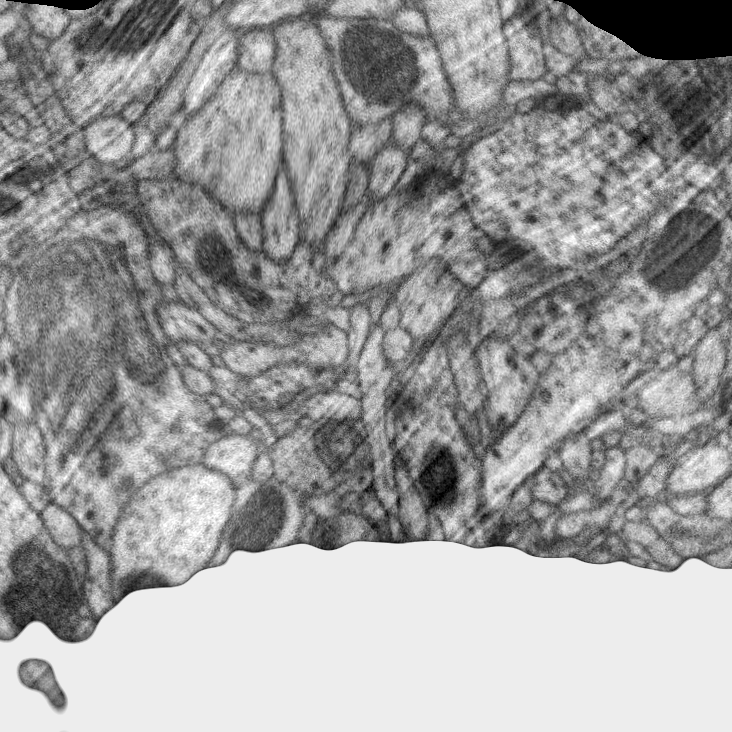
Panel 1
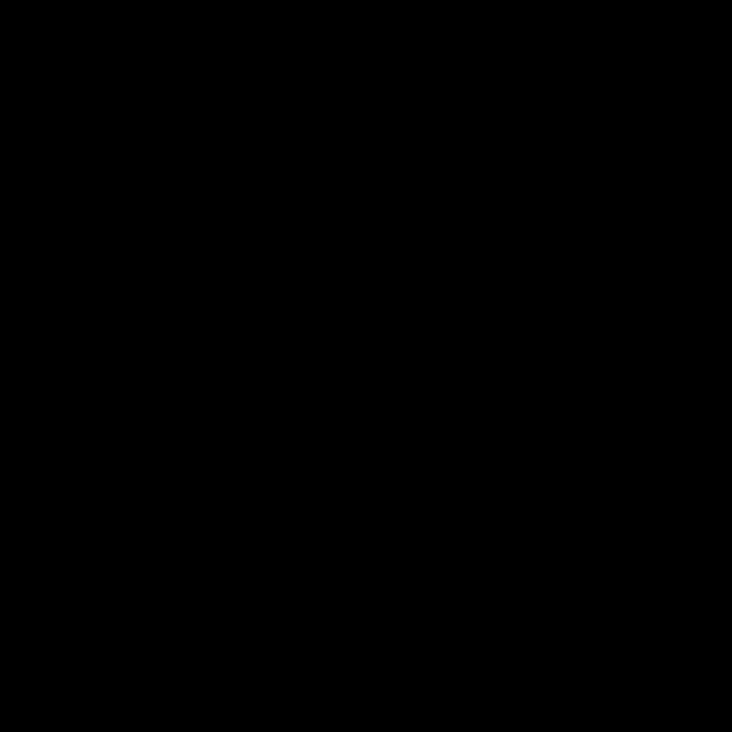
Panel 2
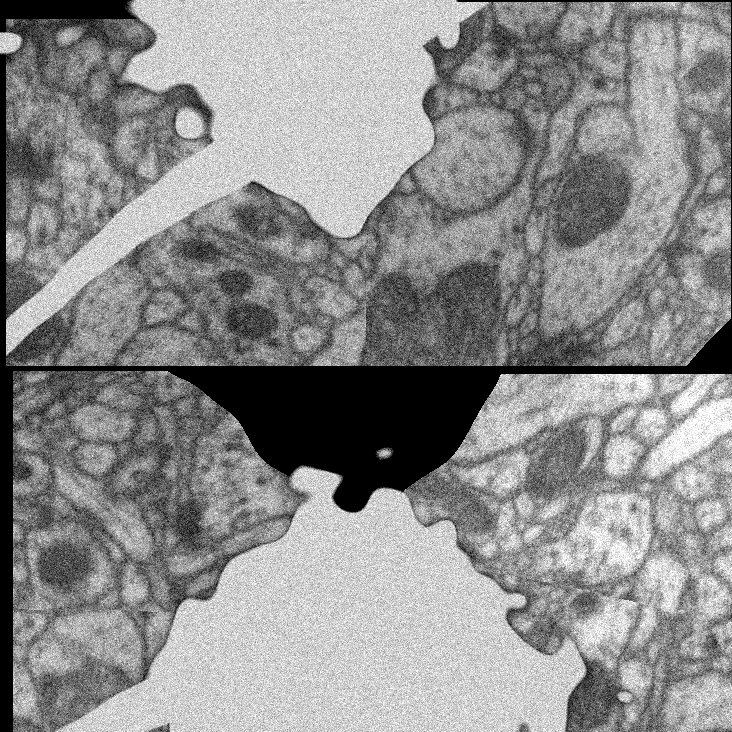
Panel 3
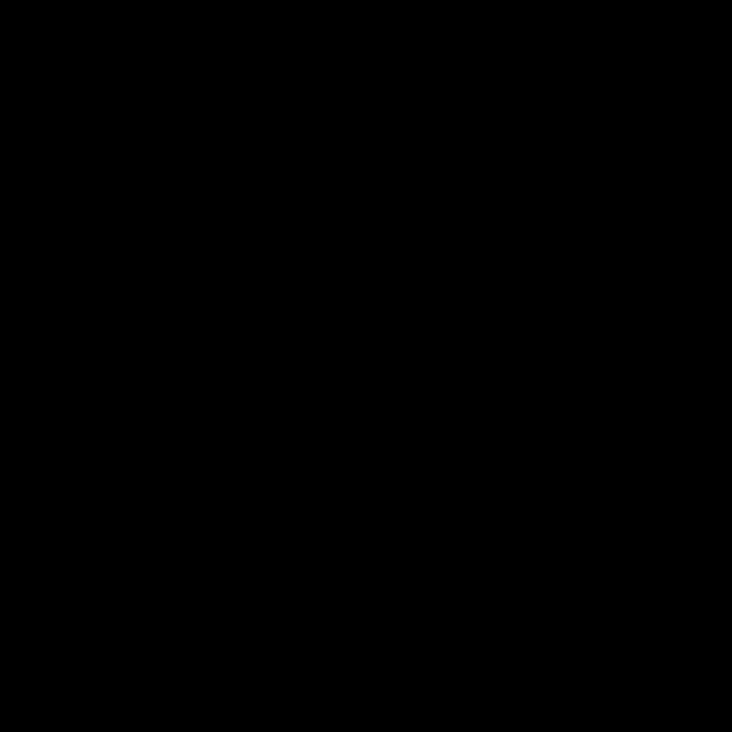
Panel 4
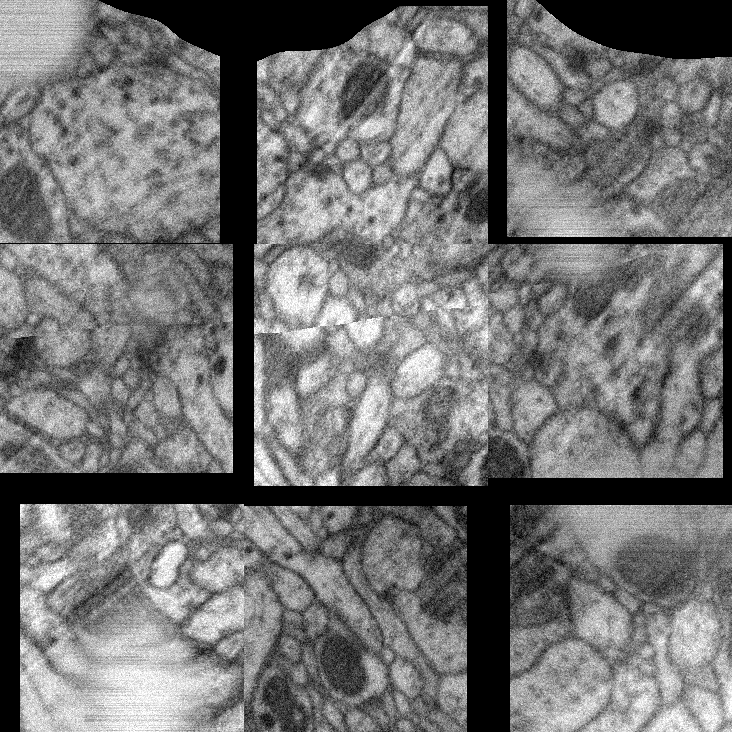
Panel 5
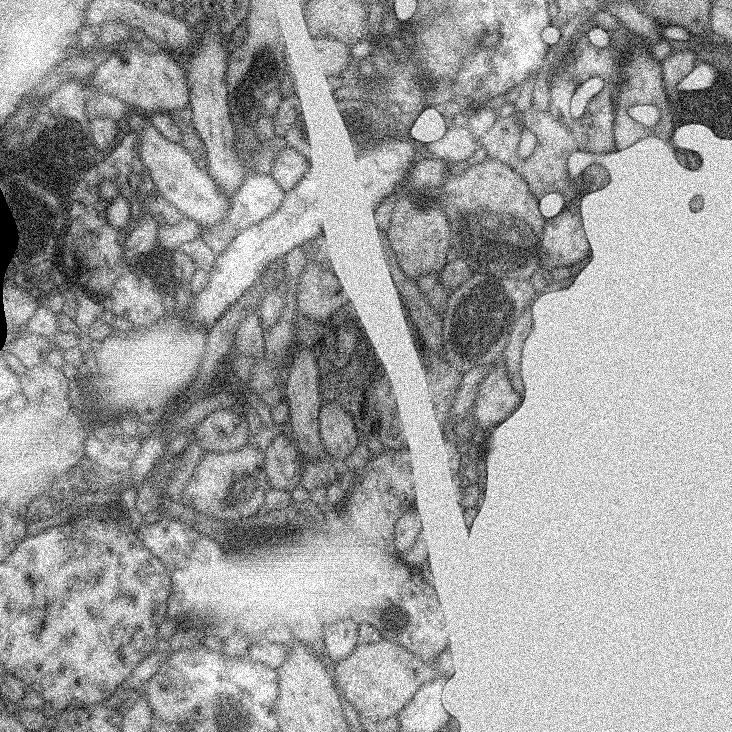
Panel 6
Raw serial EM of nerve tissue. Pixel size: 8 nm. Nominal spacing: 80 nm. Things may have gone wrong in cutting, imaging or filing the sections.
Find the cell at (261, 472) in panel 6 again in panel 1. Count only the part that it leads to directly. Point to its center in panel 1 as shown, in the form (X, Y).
(424, 301)

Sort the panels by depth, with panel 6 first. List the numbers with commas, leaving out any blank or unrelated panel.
6, 5, 1, 3

